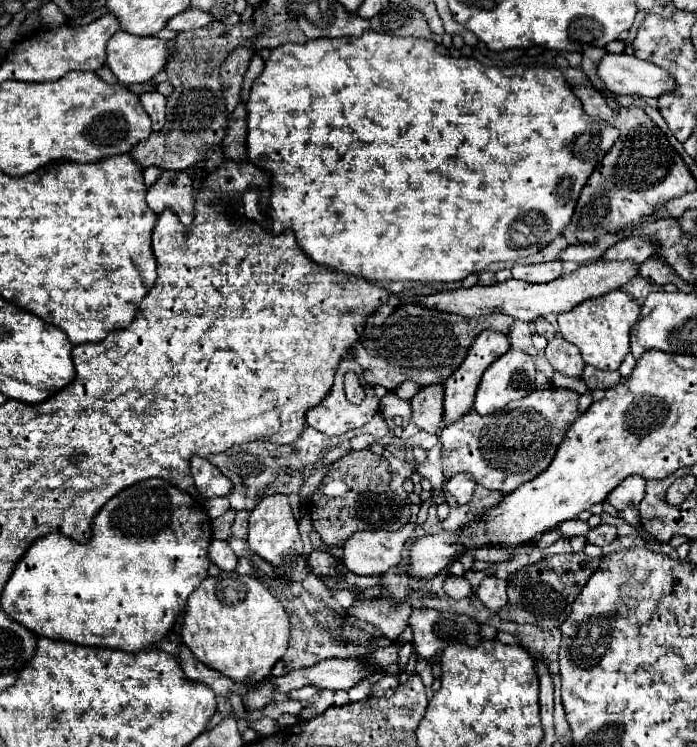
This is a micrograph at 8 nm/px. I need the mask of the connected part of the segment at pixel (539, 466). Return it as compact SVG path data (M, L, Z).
M553 387L533 391L527 397L511 401L503 409L497 409L485 417L471 409L457 423L447 425L439 433L445 477L471 473L485 489L499 489L503 493L515 491L519 485L543 473L543 469L547 469L547 465L553 461L567 429L579 417L577 401L579 393Z

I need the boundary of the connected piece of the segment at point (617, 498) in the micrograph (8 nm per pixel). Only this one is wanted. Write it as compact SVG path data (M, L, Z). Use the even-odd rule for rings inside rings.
M635 475L635 477L627 477L625 481L621 481L619 487L611 491L607 501L617 511L623 511L627 507L637 507L639 501L643 499L643 495L645 495L645 479Z

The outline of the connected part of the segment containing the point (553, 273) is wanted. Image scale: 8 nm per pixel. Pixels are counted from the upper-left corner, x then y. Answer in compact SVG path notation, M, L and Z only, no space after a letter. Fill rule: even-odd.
M561 261L537 263L537 265L513 265L513 279L525 283L549 283L561 277Z

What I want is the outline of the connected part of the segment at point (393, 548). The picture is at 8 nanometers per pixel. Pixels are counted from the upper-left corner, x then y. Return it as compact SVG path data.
M415 523L399 531L359 531L345 543L343 563L357 575L383 575L403 561L403 549L415 535Z

